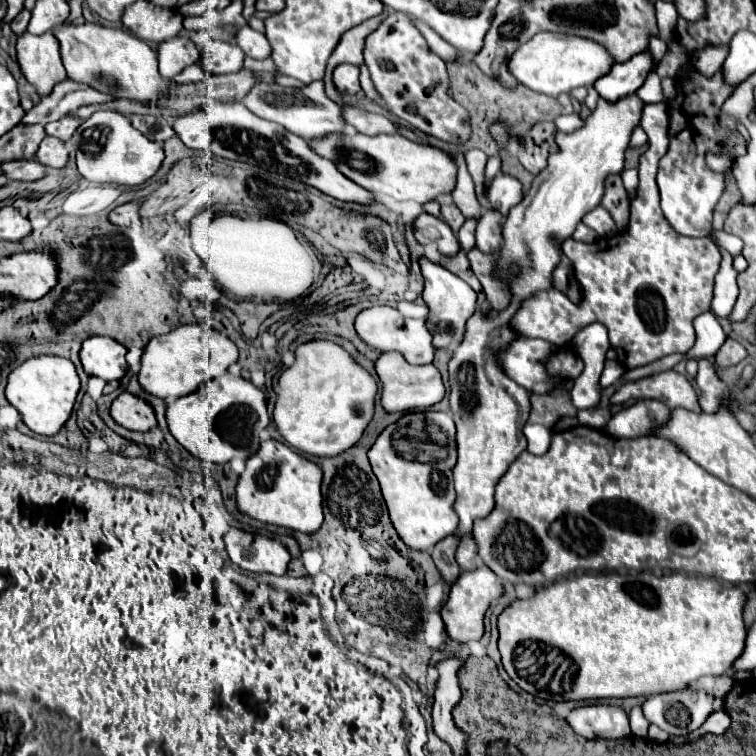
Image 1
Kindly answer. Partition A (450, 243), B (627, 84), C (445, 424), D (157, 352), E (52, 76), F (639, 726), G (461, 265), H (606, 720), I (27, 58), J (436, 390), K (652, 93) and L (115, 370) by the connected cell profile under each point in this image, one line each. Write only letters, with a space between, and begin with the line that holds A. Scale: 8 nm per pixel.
A
B
C
D
E I
F
G
H
J
K
L

